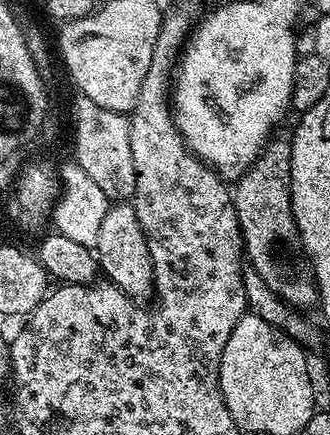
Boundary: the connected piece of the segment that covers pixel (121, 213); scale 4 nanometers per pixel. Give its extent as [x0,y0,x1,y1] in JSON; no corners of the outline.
[95,201,155,301]

